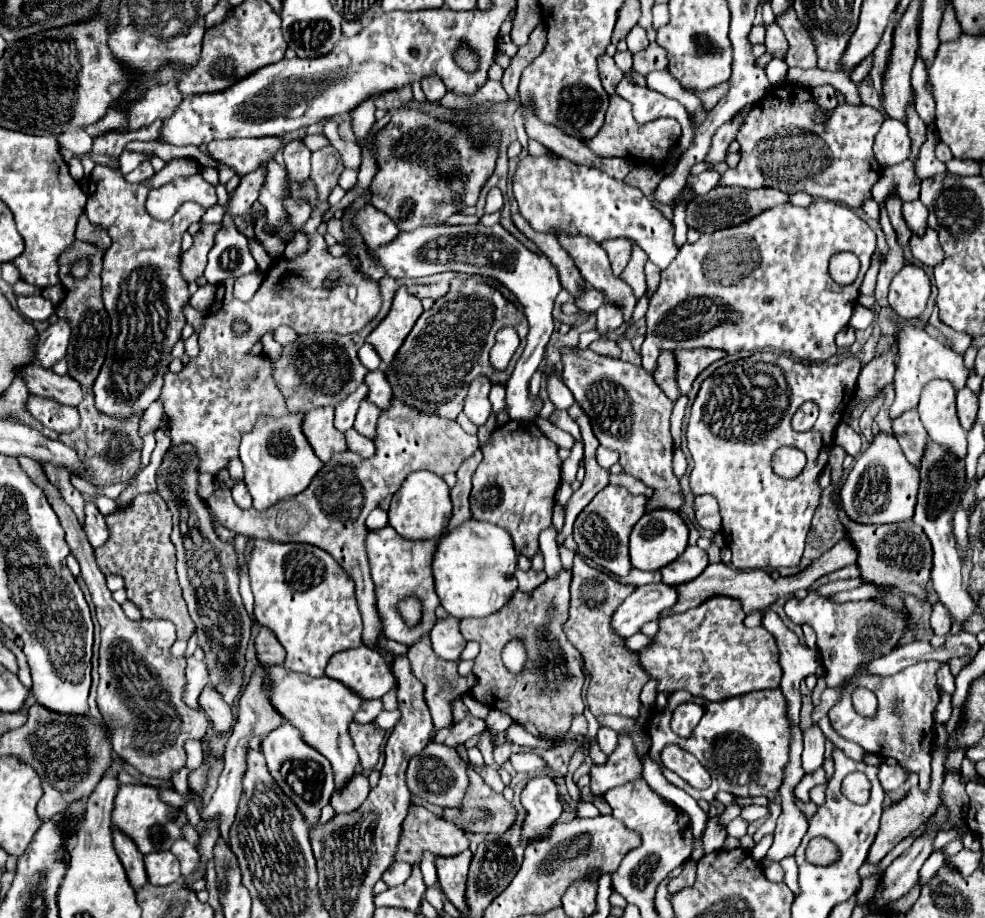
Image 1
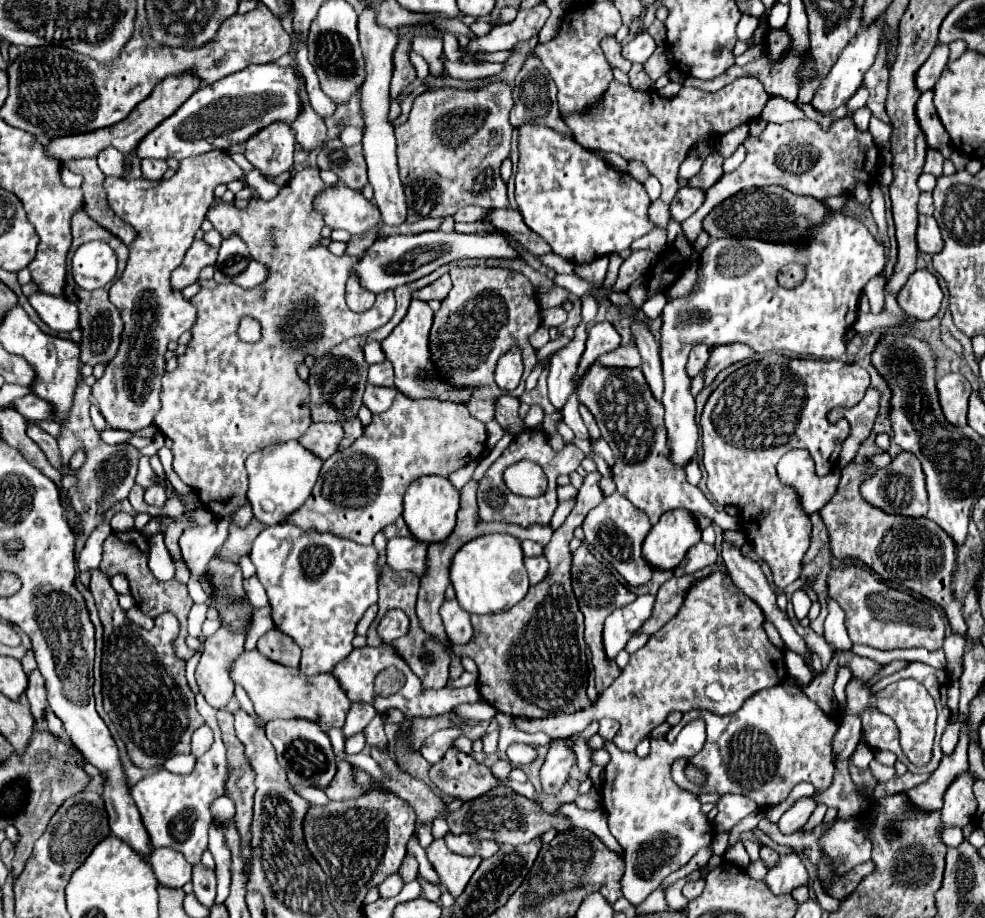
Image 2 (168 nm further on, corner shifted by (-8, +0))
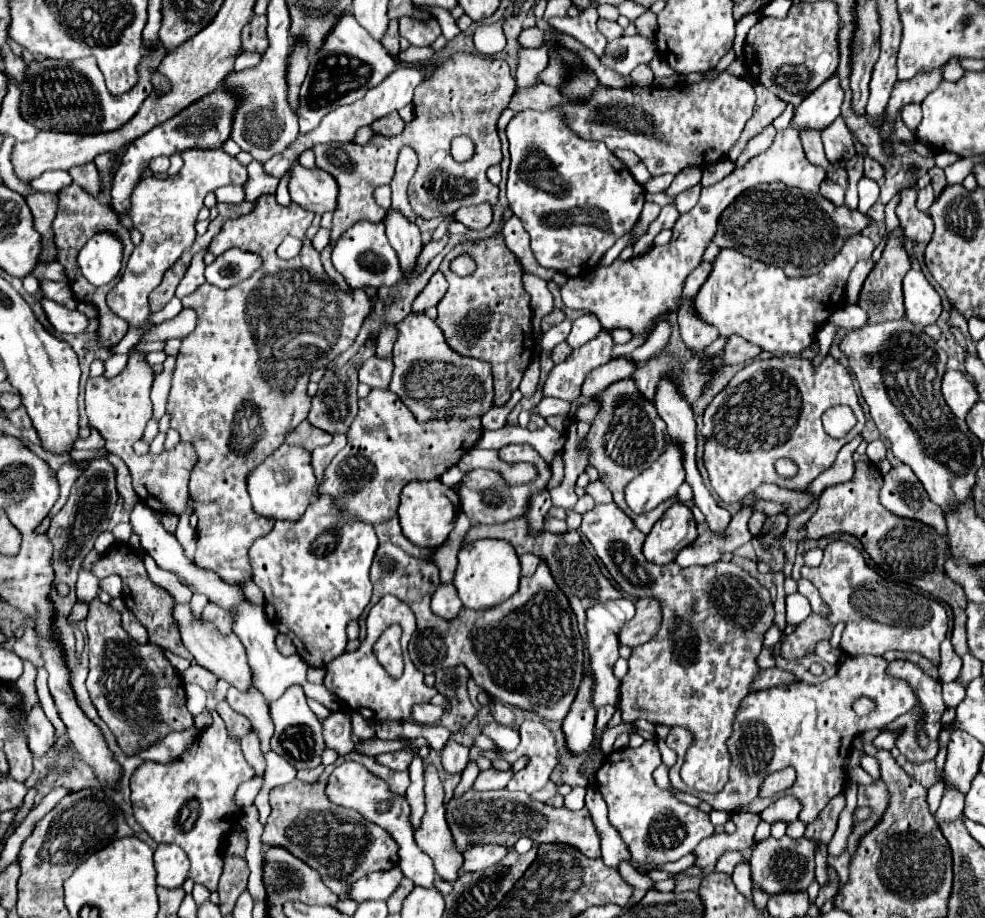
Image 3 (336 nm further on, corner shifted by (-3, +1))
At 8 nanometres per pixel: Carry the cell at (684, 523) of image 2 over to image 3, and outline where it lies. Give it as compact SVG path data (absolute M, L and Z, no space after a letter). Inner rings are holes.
M673 503L647 535L643 555L647 561L657 565L671 563L683 547L695 541L697 535L697 523L689 507L683 503Z

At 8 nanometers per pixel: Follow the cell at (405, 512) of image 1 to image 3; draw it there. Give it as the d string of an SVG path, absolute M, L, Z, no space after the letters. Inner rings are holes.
M439 479L437 481L415 481L409 483L403 489L401 495L401 505L399 505L399 521L401 521L401 529L403 535L417 547L423 549L433 549L443 545L443 541L449 537L449 533L453 531L453 521L457 517L459 509L459 497L457 493L443 485Z

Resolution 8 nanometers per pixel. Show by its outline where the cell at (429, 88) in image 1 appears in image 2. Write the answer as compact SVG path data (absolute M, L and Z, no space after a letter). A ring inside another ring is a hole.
M420 38L420 40L416 40L412 44L412 50L416 54L420 54L428 62L430 74L434 78L446 74L446 68L444 68L444 62L442 62L442 40L436 40L436 38Z

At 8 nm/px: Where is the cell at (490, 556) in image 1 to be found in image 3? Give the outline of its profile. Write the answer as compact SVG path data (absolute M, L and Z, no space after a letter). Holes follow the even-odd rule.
M479 539L475 543L465 545L459 551L459 565L455 571L455 587L459 599L469 609L489 609L503 601L507 601L519 587L521 565L515 549L501 539Z

